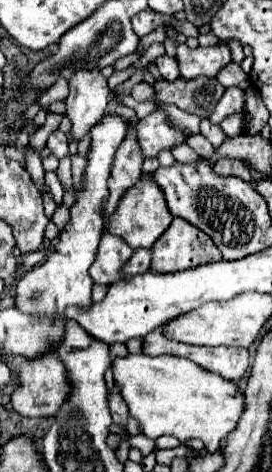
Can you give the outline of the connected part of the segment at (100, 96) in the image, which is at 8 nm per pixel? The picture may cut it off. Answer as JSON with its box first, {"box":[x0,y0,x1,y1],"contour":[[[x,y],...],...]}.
{"box":[65,67,111,139],"contour":[[[97,67],[91,71],[77,71],[69,77],[69,97],[65,99],[65,103],[67,117],[73,123],[73,139],[85,137],[91,127],[103,117],[109,95],[111,91],[107,79]]]}

